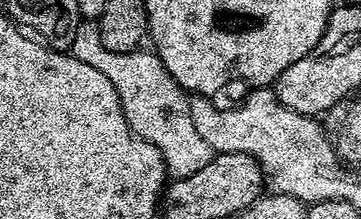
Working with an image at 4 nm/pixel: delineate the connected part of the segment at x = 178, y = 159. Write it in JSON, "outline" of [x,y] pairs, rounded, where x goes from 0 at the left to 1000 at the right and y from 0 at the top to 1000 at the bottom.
{"outline":[[[224,91],[216,142],[205,142],[199,256],[227,288],[249,288],[269,324],[283,324],[305,379],[316,379],[316,416],[327,416],[327,452],[338,507],[355,548],[355,584],[380,626],[404,635],[438,689],[454,731],[454,767],[479,813],[537,799],[590,726],[587,676],[548,598],[537,598],[537,543],[526,543],[524,447],[499,384],[460,324],[429,237],[380,233],[374,242],[330,242],[294,233],[277,174],[277,123],[263,91]]]}

